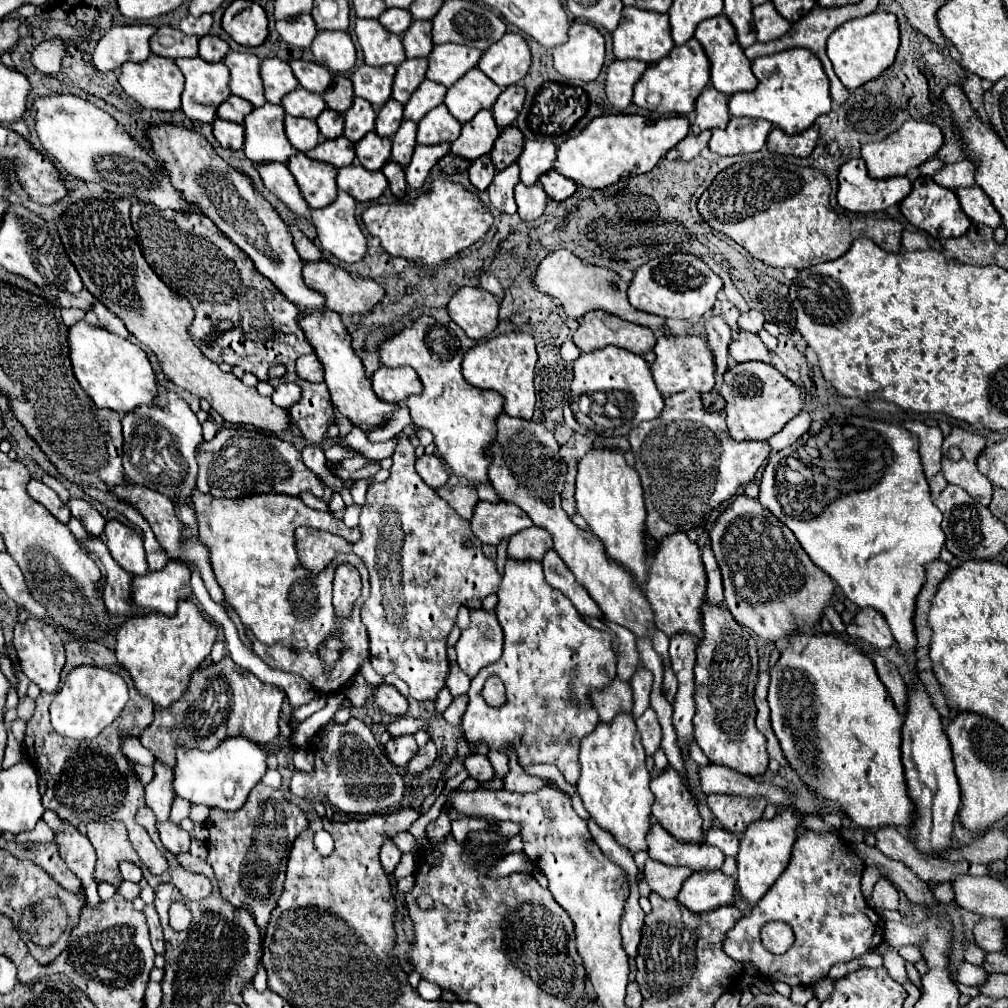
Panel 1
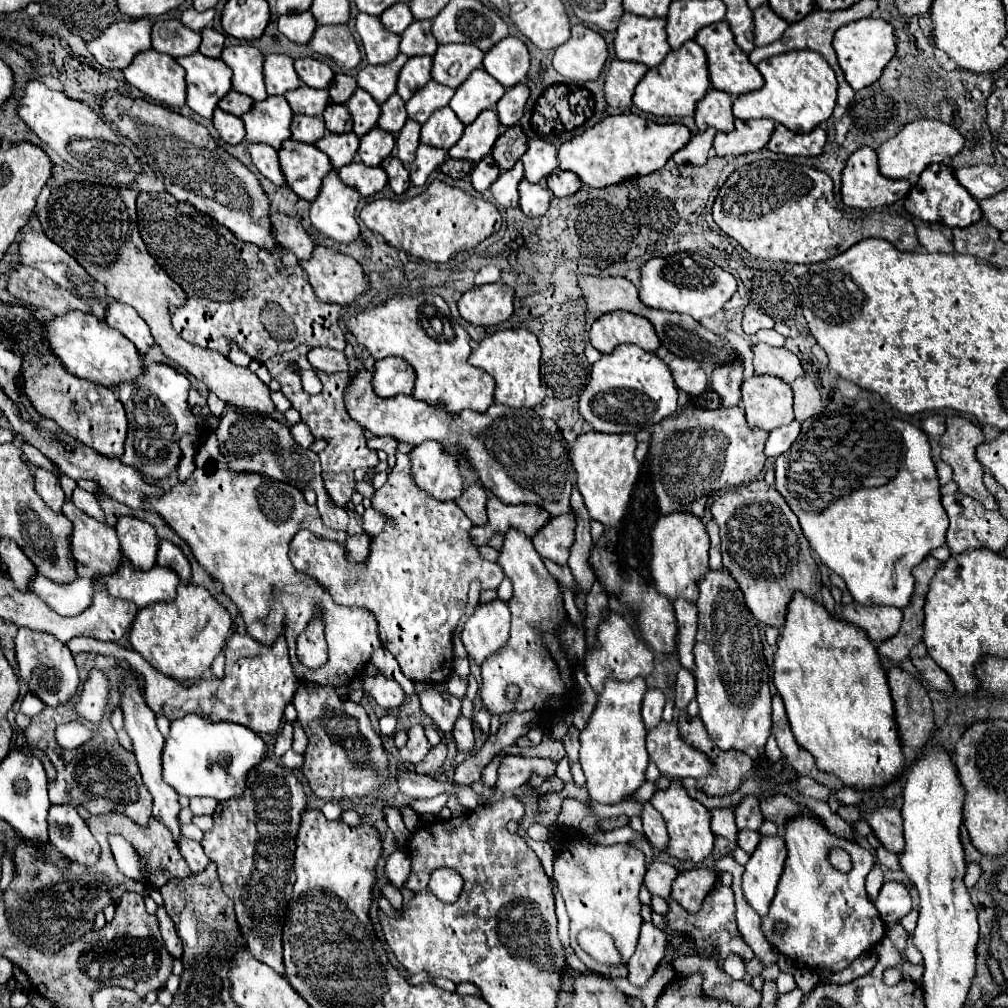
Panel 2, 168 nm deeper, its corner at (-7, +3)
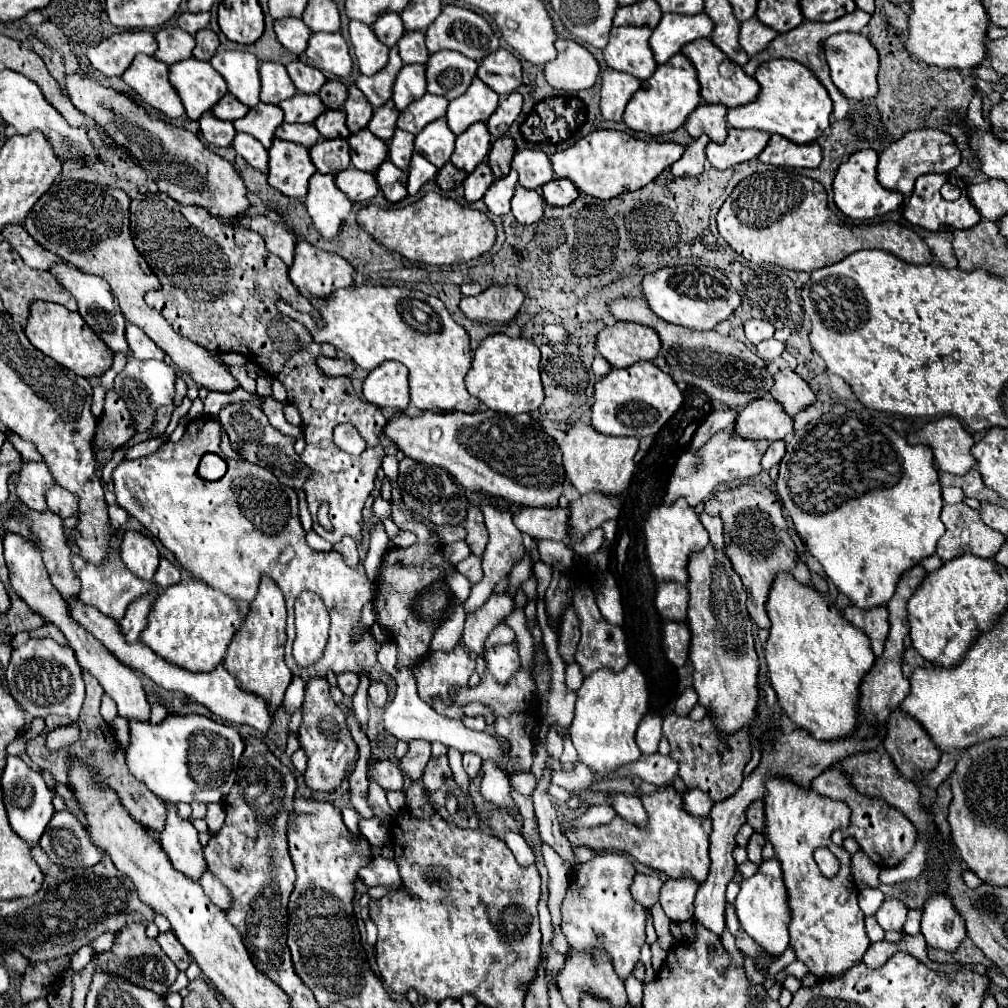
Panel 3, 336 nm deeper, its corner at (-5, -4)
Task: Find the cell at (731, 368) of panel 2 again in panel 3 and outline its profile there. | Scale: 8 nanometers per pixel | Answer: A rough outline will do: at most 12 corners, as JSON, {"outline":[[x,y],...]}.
{"outline":[[736,410],[710,414],[692,438],[700,450],[716,432],[732,428]]}

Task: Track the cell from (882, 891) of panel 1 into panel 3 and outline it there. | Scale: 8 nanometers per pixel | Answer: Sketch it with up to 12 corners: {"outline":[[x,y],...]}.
{"outline":[[888,898],[876,912],[882,930],[902,932],[908,908]]}

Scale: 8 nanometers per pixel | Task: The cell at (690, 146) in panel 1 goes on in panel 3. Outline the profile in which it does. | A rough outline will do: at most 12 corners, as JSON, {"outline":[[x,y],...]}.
{"outline":[[704,134],[696,138],[684,156],[672,164],[674,176],[696,176],[704,168]]}

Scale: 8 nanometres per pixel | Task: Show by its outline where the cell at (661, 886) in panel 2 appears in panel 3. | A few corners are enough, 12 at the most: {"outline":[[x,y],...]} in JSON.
{"outline":[[636,874],[630,892],[638,904],[658,902],[662,880]]}

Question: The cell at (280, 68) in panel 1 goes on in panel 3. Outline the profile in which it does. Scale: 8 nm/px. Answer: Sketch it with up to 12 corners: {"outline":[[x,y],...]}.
{"outline":[[278,62],[260,64],[260,100],[280,104],[296,94]]}

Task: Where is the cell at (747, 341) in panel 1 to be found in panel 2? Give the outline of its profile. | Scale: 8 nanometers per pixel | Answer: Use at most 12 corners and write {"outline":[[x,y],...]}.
{"outline":[[752,345],[758,375],[792,383],[802,375],[800,359],[784,347]]}

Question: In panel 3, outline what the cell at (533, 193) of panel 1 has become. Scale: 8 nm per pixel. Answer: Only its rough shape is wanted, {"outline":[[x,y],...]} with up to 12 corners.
{"outline":[[518,186],[512,214],[520,224],[542,218],[544,198]]}

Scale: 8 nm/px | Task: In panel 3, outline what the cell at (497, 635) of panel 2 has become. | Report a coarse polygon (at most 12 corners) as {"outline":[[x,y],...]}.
{"outline":[[492,592],[484,606],[466,616],[464,646],[482,654],[490,628],[516,604]]}

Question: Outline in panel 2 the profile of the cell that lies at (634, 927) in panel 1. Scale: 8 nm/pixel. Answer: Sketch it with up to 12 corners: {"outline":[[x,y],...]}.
{"outline":[[642,923],[628,981],[644,987],[666,951],[664,933]]}

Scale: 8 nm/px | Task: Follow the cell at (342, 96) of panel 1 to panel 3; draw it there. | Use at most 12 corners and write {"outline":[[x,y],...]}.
{"outline":[[328,80],[318,96],[326,108],[338,110],[346,102],[348,88]]}

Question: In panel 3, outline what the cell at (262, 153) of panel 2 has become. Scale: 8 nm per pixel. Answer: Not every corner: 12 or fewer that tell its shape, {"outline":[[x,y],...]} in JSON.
{"outline":[[238,132],[232,148],[256,170],[268,172],[268,152]]}

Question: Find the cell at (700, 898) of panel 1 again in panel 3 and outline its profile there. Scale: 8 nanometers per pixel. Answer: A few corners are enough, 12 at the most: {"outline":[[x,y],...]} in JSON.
{"outline":[[692,878],[666,880],[660,906],[672,922],[694,916],[698,884]]}

